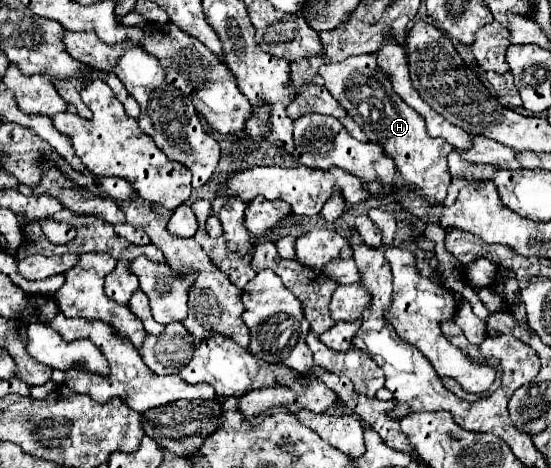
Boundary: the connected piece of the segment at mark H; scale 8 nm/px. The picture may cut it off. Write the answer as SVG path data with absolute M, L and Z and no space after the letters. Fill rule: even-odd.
M360 54L340 64L326 64L320 68L320 76L326 82L324 88L328 88L342 108L362 126L368 140L378 142L386 156L396 162L396 170L410 190L428 202L444 202L452 180L446 166L446 156L452 152L452 146L442 138L432 138L426 134L424 118L404 104L404 100L392 90L388 76L382 70L376 70L376 58L372 58L372 54Z

